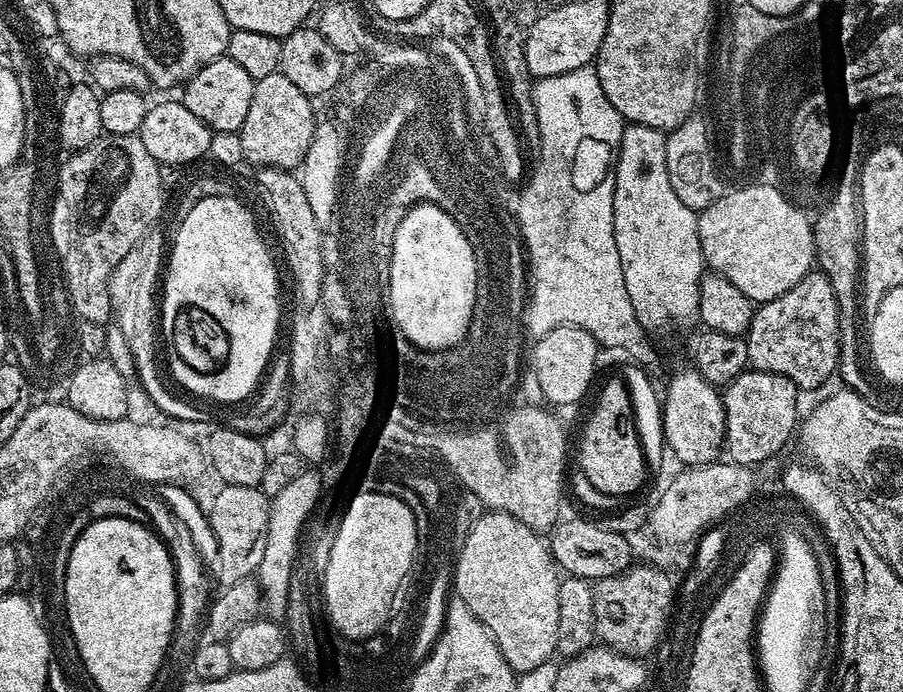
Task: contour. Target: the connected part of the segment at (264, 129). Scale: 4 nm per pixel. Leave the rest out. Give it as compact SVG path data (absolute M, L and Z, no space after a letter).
M281 72L266 74L266 78L255 81L250 110L239 130L244 160L261 168L299 169L316 133L318 117L312 104L309 96L302 94Z

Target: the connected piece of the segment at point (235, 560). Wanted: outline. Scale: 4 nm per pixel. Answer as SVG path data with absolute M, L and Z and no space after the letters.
M225 484L217 489L212 505L207 505L206 515L216 539L214 580L220 586L227 586L249 579L259 569L262 554L266 554L270 500L260 488Z

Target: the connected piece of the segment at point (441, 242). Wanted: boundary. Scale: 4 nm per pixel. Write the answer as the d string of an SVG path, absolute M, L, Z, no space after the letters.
M436 204L428 208L418 208L400 225L400 233L393 248L392 302L396 305L395 327L409 340L416 350L432 352L455 347L468 333L468 323L472 321L475 302L474 250L462 234L458 222L450 218Z

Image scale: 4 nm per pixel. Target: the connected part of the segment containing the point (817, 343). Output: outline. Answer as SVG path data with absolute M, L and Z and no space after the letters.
M813 270L813 271L807 272L806 275L804 275L803 278L800 279L800 281L798 281L798 283L794 285L794 287L792 287L790 290L786 290L786 294L782 294L778 298L774 298L773 300L768 300L767 302L765 302L765 304L759 305L759 307L757 307L755 311L753 311L752 313L752 321L750 322L750 326L748 327L748 330L746 333L746 339L748 341L748 362L749 362L749 365L751 365L753 369L755 369L755 371L773 372L774 374L778 374L779 376L785 376L786 378L790 378L790 382L794 382L797 386L797 389L800 389L800 390L804 390L804 388L822 387L823 384L826 383L827 380L830 379L831 376L835 374L836 368L838 372L838 365L840 364L840 308L836 304L836 295L834 294L834 286L830 286L830 278L826 278L826 274L819 270Z

